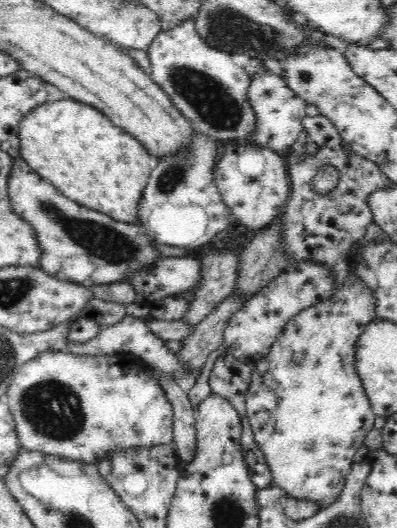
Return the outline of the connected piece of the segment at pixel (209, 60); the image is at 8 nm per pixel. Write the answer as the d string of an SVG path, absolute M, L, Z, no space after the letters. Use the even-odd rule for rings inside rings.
M185 20L167 32L159 32L146 51L150 60L151 80L158 84L173 101L175 108L192 122L195 131L215 136L220 143L244 142L255 130L256 115L248 100L251 77L245 69L233 63L228 52L209 47L209 44L197 33L195 21Z

